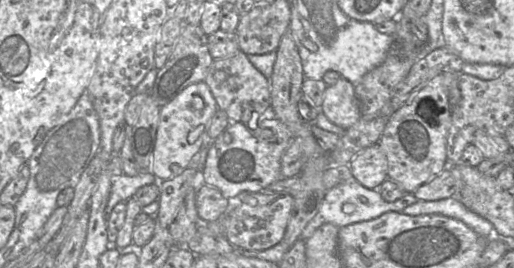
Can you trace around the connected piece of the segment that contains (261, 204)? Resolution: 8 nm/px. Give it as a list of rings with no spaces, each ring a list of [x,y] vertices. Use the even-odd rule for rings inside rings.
[[[243,192],[230,200],[230,208],[224,213],[224,235],[236,248],[243,250],[266,250],[280,243],[284,237],[294,197],[287,193]]]

